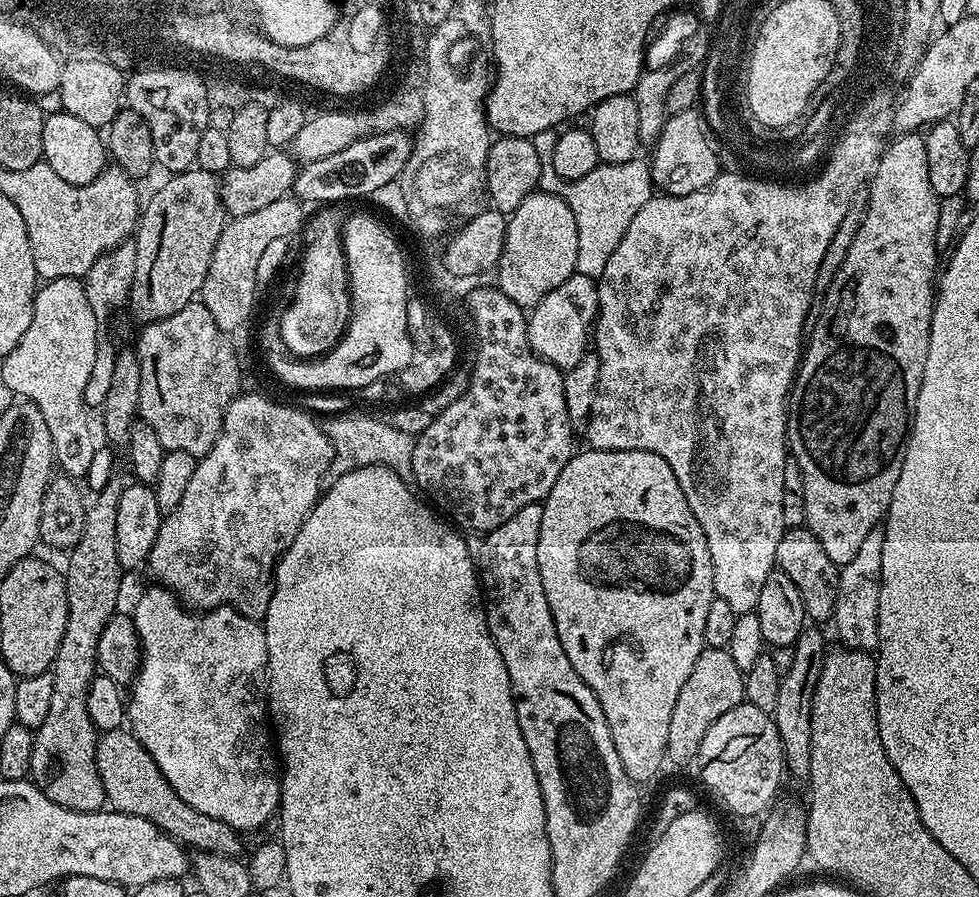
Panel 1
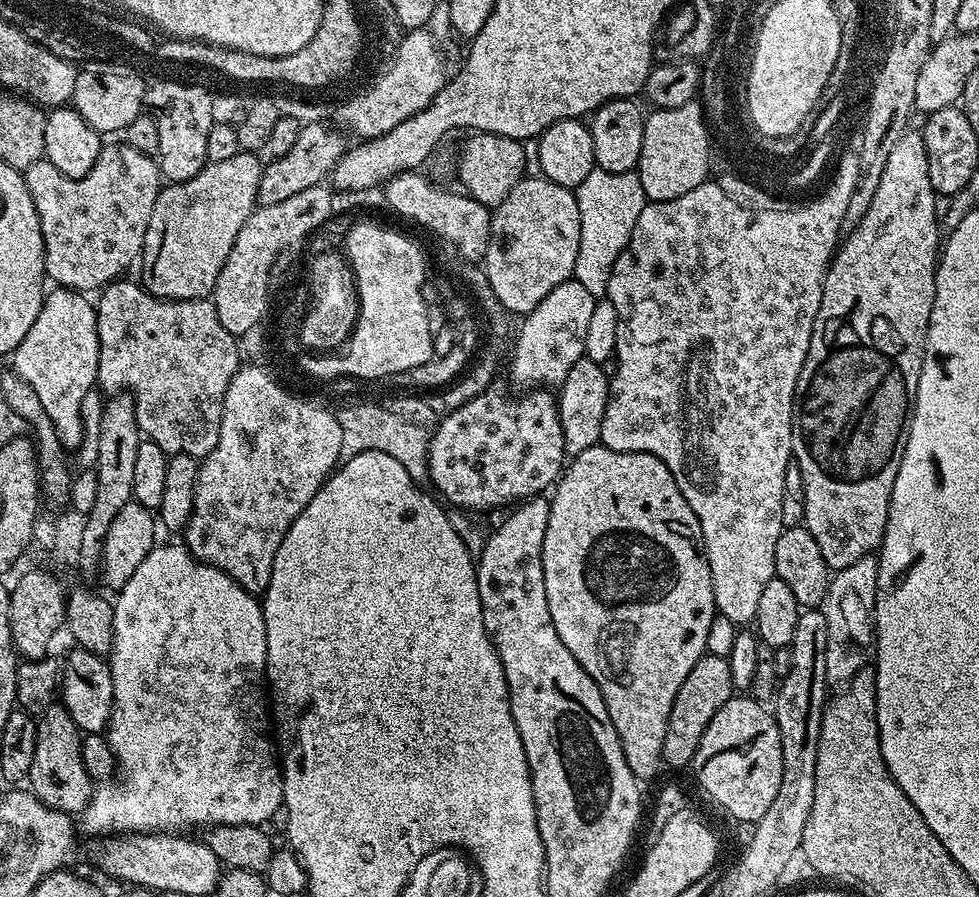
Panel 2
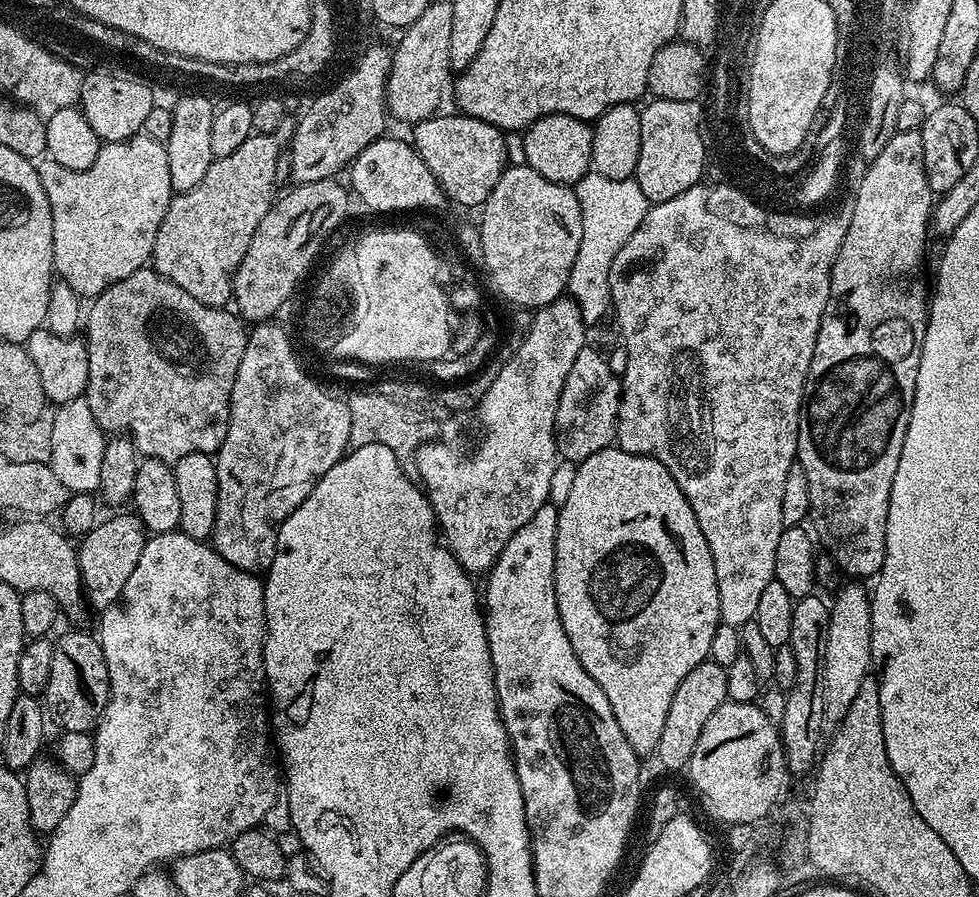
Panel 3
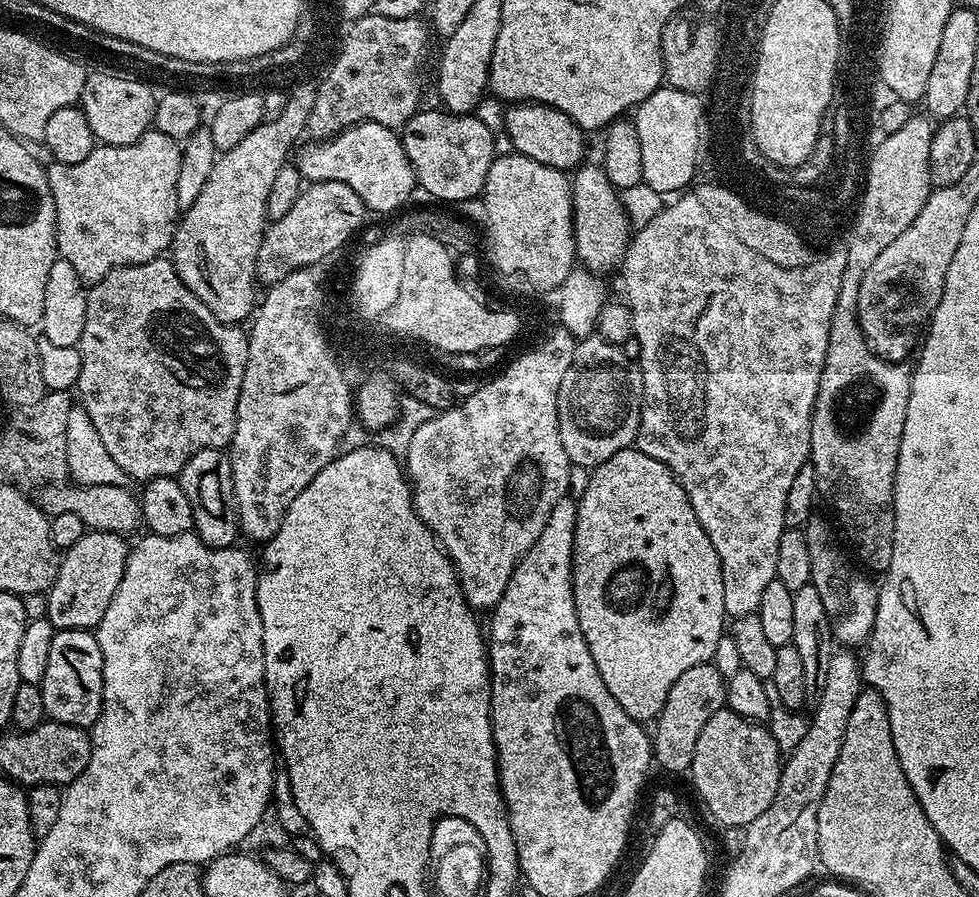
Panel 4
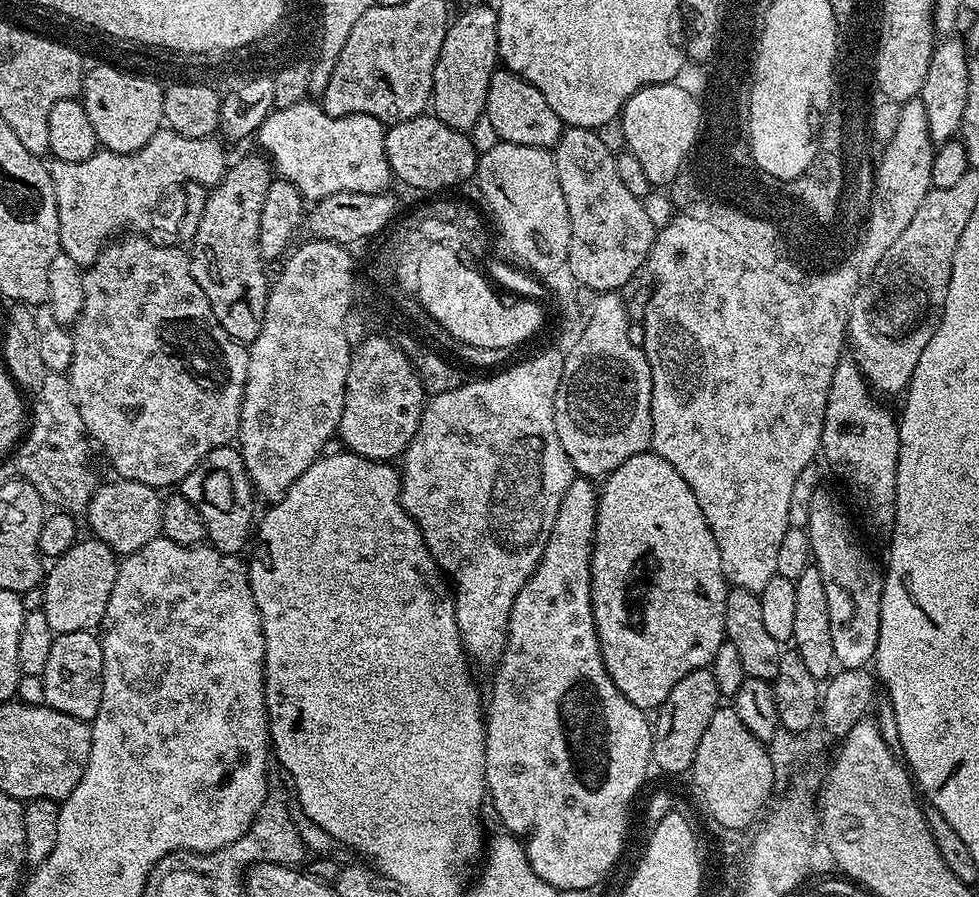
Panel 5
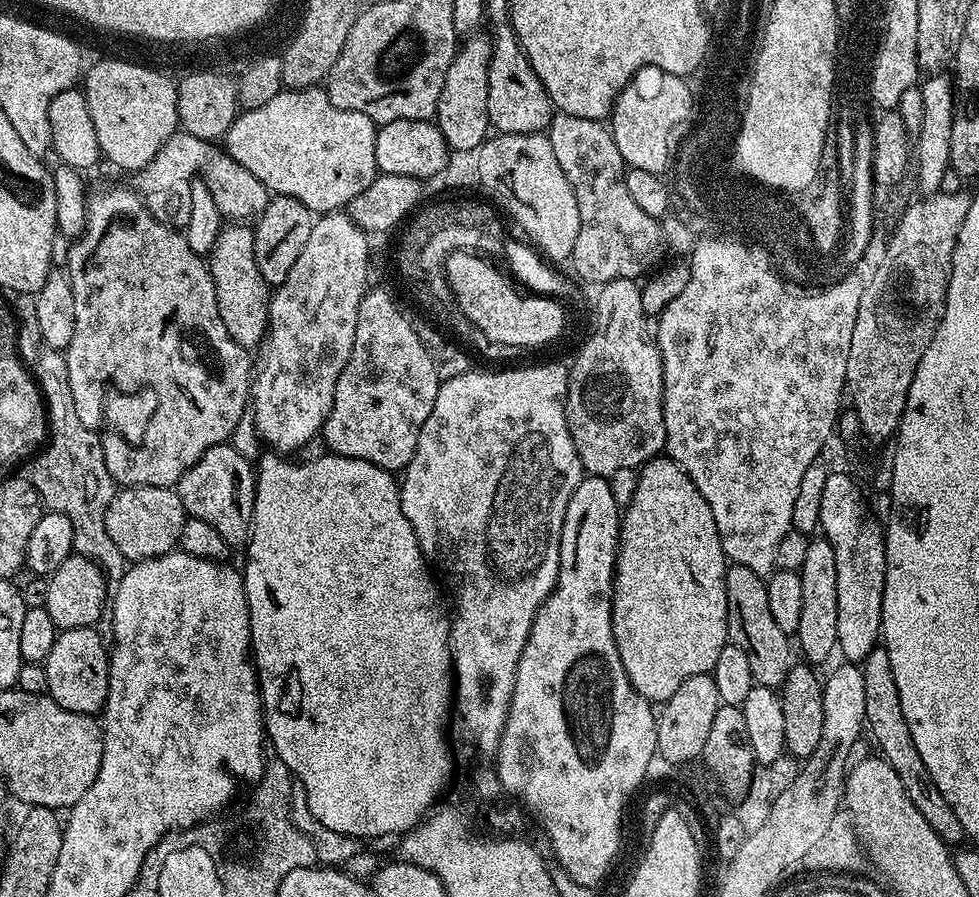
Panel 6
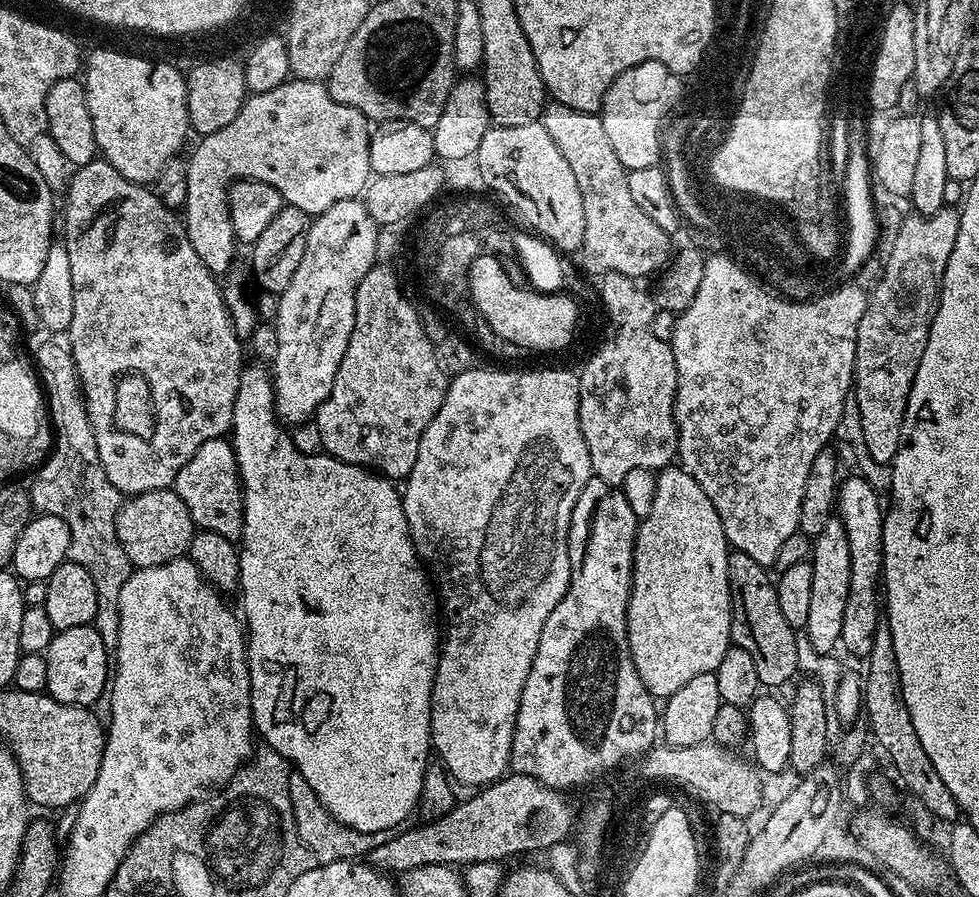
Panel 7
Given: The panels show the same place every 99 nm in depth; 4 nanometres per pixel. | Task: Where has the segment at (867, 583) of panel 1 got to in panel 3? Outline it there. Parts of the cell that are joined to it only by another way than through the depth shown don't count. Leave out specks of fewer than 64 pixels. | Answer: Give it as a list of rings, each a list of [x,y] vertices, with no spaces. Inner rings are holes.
[[[844,582],[835,589],[836,601],[831,601],[828,617],[830,626],[826,634],[826,650],[822,666],[822,718],[825,729],[835,730],[846,718],[858,686],[870,675],[872,668],[872,602],[869,589],[860,582]]]

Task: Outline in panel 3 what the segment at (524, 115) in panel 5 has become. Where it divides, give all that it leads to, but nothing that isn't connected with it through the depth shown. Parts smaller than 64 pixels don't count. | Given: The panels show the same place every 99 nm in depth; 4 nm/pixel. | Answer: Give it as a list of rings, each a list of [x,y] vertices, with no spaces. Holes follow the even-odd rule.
[[[566,114],[543,116],[523,133],[523,163],[529,168],[538,170],[542,178],[550,178],[550,182],[575,186],[584,175],[592,171],[592,151],[594,150],[592,130],[593,125],[589,121],[579,120],[573,116]]]

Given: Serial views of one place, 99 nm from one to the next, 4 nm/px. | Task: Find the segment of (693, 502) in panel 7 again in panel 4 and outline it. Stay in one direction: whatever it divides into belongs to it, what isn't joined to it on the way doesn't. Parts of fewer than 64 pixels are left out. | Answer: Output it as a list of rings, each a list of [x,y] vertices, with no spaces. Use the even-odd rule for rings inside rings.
[[[633,446],[626,450],[618,450],[614,458],[606,458],[606,462],[591,469],[589,476],[592,477],[589,478],[584,493],[578,496],[574,526],[572,589],[574,606],[578,610],[578,626],[582,626],[582,638],[586,638],[586,646],[590,646],[590,658],[594,658],[594,666],[598,666],[598,674],[602,674],[602,682],[606,682],[606,690],[614,694],[614,702],[618,702],[618,706],[622,706],[622,710],[626,710],[630,718],[641,722],[652,722],[662,710],[662,706],[666,706],[670,686],[674,686],[674,682],[678,682],[679,676],[684,671],[690,670],[690,666],[709,663],[714,650],[718,650],[720,637],[725,635],[722,566],[718,558],[718,550],[714,550],[714,542],[706,538],[706,530],[702,530],[702,522],[698,522],[698,514],[694,514],[694,506],[690,506],[690,498],[686,490],[677,482],[676,475],[665,464],[658,462],[658,458],[650,458],[650,454],[642,454],[639,448]]]

